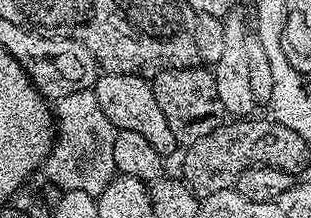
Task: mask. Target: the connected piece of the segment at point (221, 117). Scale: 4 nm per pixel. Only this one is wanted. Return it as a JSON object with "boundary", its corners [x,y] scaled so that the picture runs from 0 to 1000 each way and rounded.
{"boundary":[[[656,298],[595,303],[585,321],[518,321],[489,344],[486,390],[498,459],[511,459],[511,495],[524,495],[524,532],[537,532],[537,569],[550,569],[550,610],[585,674],[605,679],[627,661],[627,642],[678,624],[678,606],[727,555],[730,528],[691,404],[691,349],[682,317]]]}

